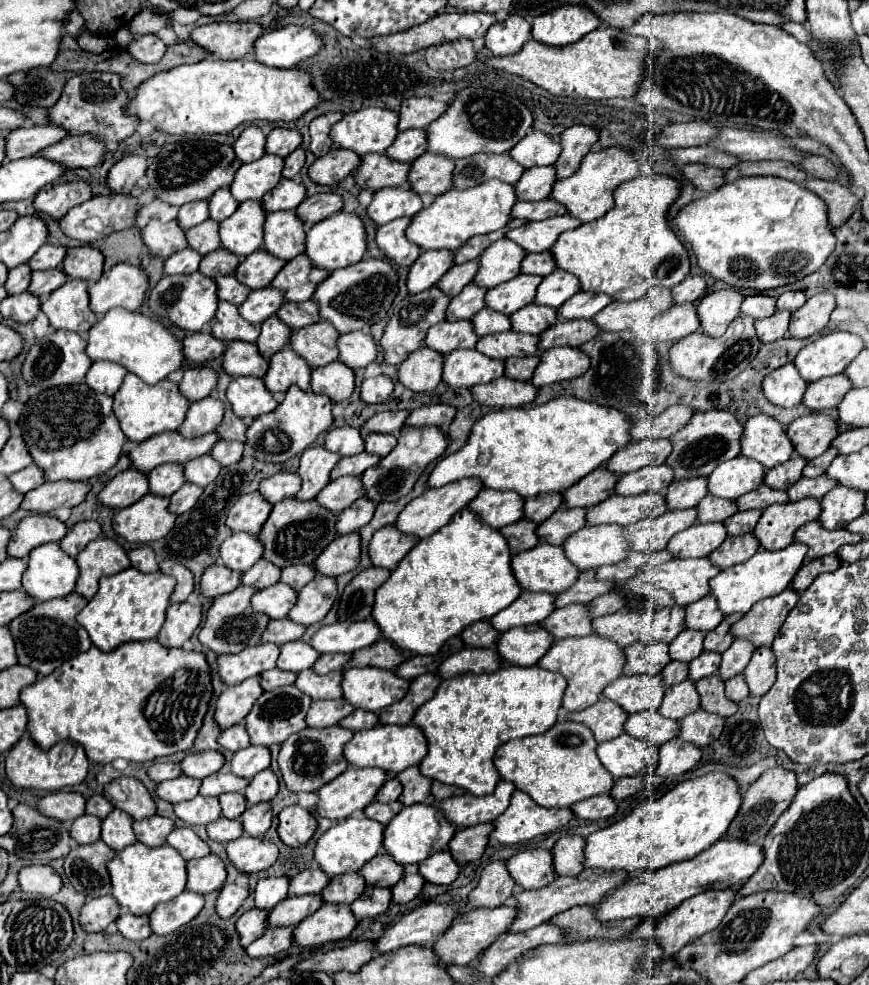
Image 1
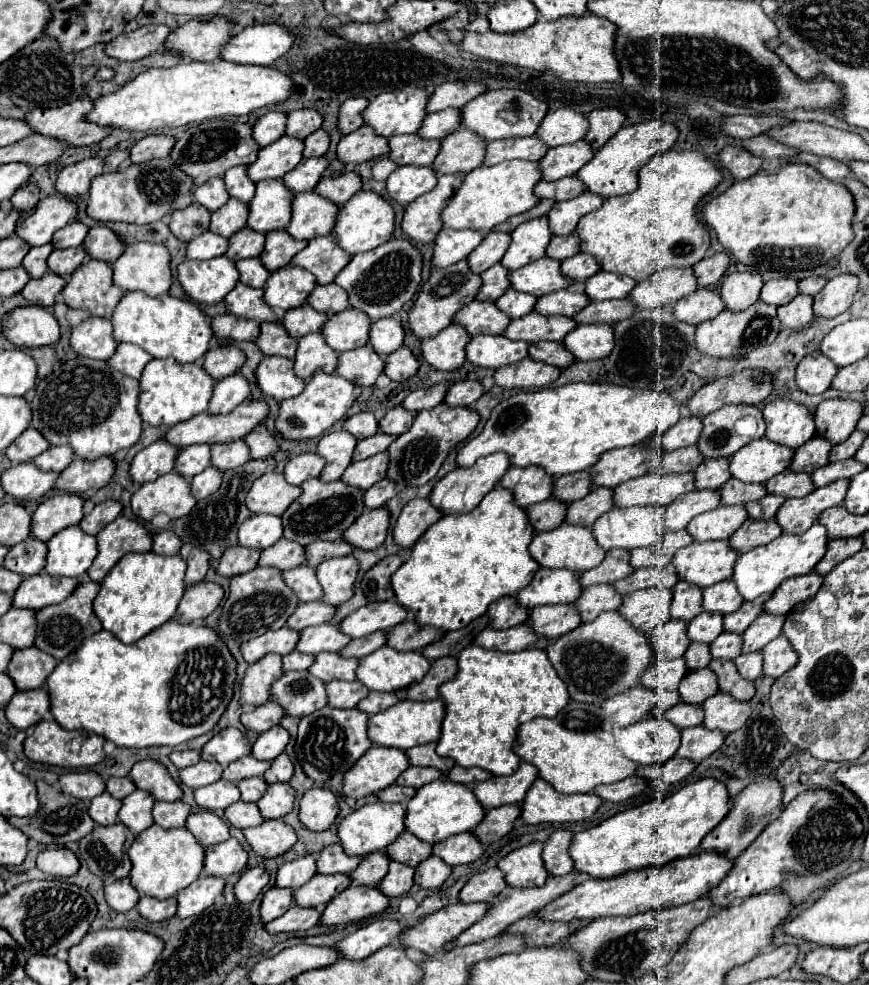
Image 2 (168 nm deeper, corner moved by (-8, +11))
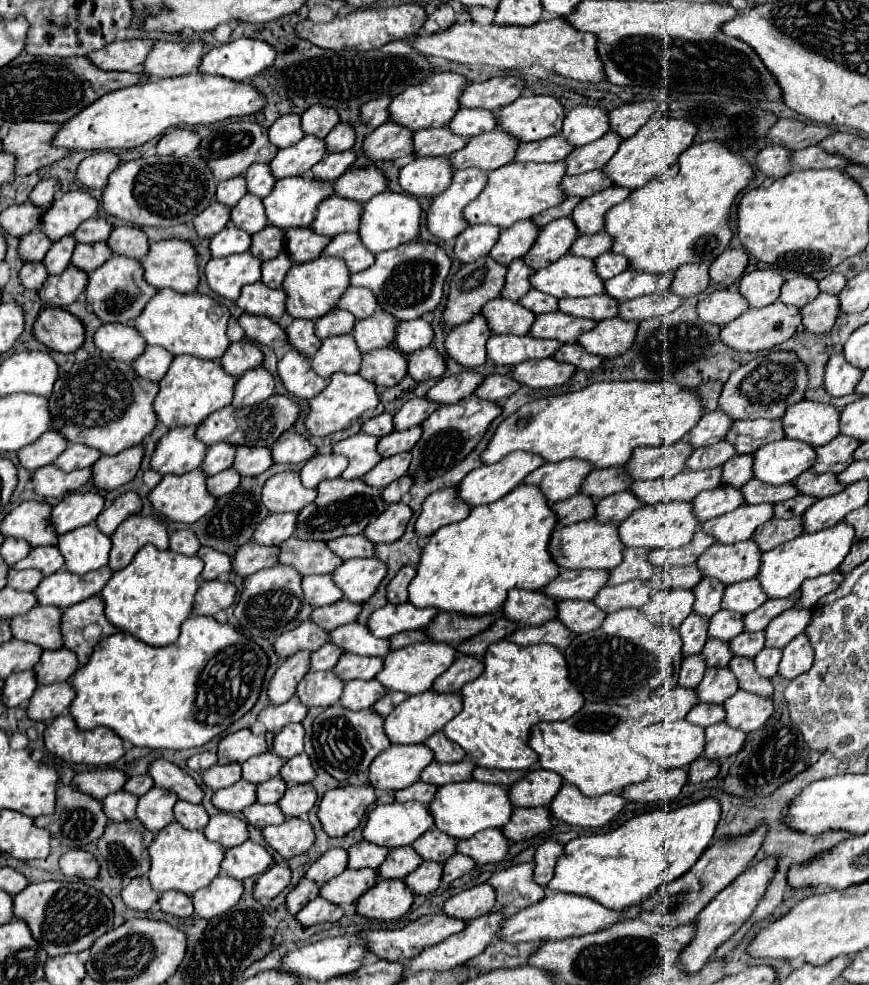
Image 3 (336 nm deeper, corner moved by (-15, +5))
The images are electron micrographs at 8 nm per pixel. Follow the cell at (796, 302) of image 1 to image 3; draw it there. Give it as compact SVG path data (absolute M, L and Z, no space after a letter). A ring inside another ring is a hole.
M831 273L831 275L827 275L825 279L819 281L819 291L821 291L821 293L829 293L829 295L837 295L837 293L843 289L845 281L847 281L847 279L845 279L843 275Z

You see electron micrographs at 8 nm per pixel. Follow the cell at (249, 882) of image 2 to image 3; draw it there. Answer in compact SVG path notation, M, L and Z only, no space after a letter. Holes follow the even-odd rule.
M273 865L265 873L259 875L259 879L253 887L253 895L257 901L273 899L279 891L283 891L289 885L289 881L291 881L291 871L287 867Z

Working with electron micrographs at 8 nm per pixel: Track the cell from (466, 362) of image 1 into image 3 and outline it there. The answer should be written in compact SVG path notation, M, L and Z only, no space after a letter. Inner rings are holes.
M491 335L487 341L487 357L495 365L519 365L531 359L551 357L561 343L553 339L533 339L529 335Z

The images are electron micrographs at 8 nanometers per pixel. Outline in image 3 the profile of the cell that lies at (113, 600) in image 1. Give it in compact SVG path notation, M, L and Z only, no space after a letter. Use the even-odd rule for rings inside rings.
M151 545L137 551L133 561L113 573L101 591L105 603L105 617L121 631L135 635L151 647L171 645L181 623L187 619L193 607L193 595L199 587L199 575L203 571L203 561L197 557L185 557L173 551L159 551ZM175 555L175 563L173 563Z

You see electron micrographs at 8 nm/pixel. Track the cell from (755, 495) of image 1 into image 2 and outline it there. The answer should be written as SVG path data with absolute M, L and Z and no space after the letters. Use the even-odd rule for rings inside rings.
M782 471L776 477L772 477L768 483L768 493L782 495L782 497L804 497L812 493L816 487L812 485L812 475L808 473L794 473L794 471Z

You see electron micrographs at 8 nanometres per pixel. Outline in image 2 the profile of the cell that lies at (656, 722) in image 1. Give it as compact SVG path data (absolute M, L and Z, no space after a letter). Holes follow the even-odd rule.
M678 703L676 707L668 709L664 713L664 717L668 721L672 721L678 729L686 729L686 727L696 727L702 725L704 721L704 711L700 705L688 705L688 703Z

